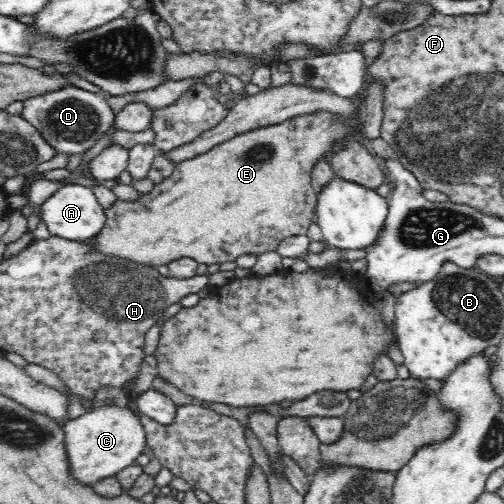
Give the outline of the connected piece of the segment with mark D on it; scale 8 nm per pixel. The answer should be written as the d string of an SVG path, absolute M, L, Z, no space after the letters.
M67 84L58 90L22 100L24 109L20 116L32 124L57 153L83 155L115 126L116 115L108 103L108 98L106 93L91 92Z

